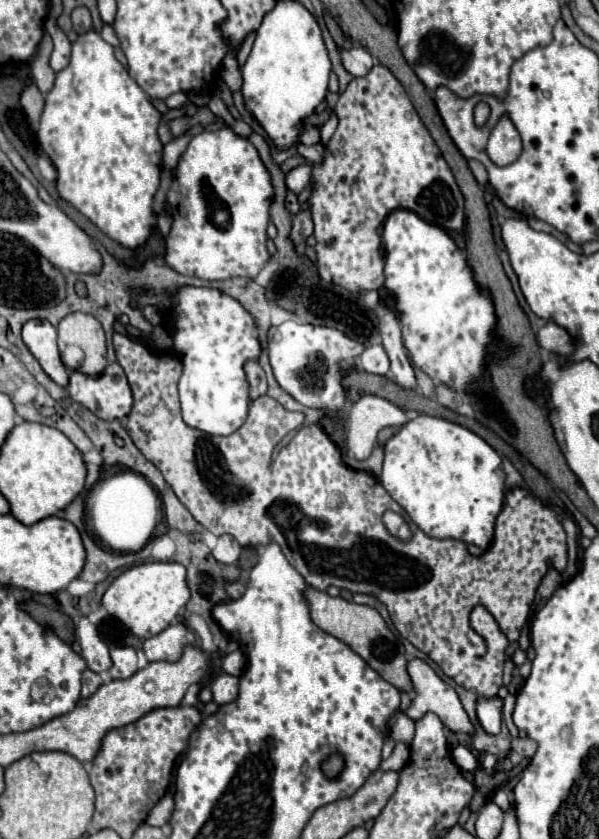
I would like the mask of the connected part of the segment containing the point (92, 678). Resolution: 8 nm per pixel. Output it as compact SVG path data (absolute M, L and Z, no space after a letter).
M85 670L83 672L83 690L81 690L81 698L89 698L93 692L97 692L97 688L101 686L103 682L101 682L101 678L99 678L99 674L95 674L93 670Z

